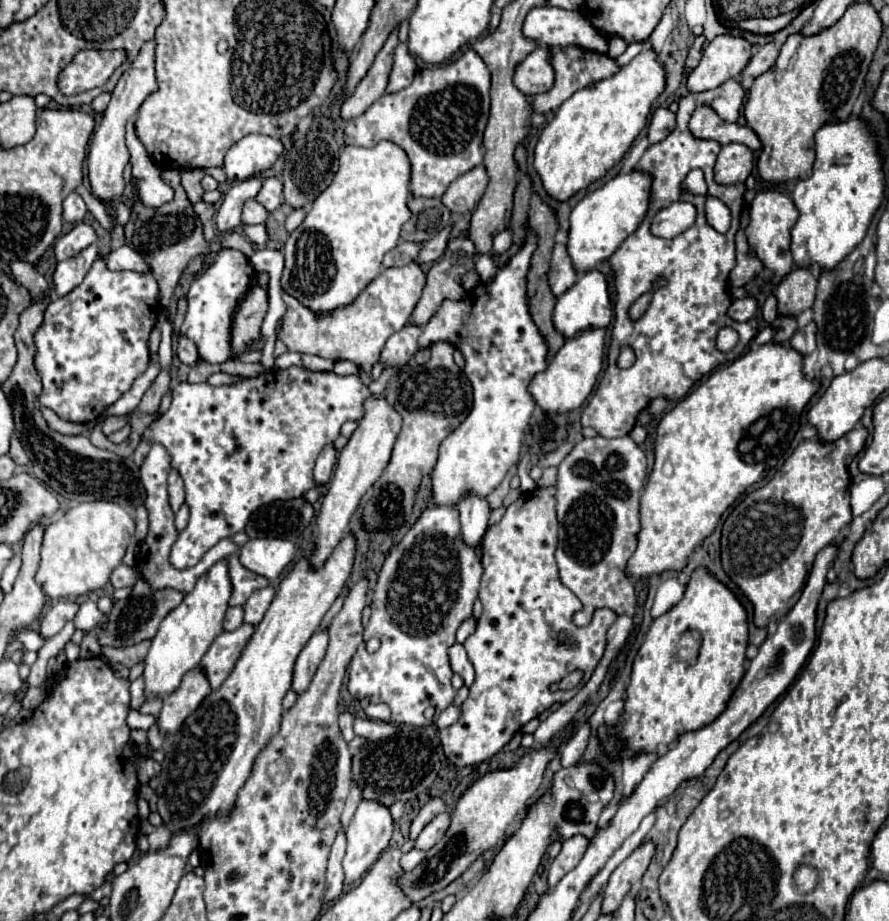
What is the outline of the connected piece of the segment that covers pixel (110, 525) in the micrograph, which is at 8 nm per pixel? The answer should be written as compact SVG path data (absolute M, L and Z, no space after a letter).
M106 500L76 504L46 528L36 582L50 598L70 598L100 590L110 580L112 570L122 562L132 536L134 520L122 506Z

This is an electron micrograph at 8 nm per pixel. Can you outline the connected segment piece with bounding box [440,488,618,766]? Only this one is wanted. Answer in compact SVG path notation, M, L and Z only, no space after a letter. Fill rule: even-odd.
M554 488L524 492L506 508L504 518L484 534L484 574L478 590L484 610L476 632L464 642L476 670L476 680L470 686L470 696L462 704L460 720L440 730L444 754L456 766L480 764L492 758L526 722L554 704L572 700L590 680L606 648L606 630L618 618L612 610L600 608L588 626L578 628L572 622L572 616L582 610L582 602L578 602L574 592L558 576L554 560L558 544L554 494ZM574 670L584 672L576 688L550 690L552 684L558 684Z

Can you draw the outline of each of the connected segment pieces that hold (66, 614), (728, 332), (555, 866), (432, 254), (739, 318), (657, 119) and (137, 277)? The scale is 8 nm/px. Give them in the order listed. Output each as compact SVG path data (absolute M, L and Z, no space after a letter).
M58 600L56 604L52 604L52 608L44 614L42 622L40 622L40 636L44 640L52 638L54 634L58 634L62 630L62 626L74 618L74 614L78 612L78 604L70 602L70 600Z
M730 327L721 328L716 337L716 347L721 352L732 350L739 341L738 333Z
M580 834L562 842L562 850L552 860L552 866L548 872L548 886L550 888L554 888L562 880L562 876L566 876L580 862L582 854L586 852L586 846L588 846L588 838L580 836Z
M452 226L442 228L432 240L428 240L426 244L420 244L420 252L418 252L416 262L436 262L438 258L442 258L444 248L446 248L446 244L448 244L450 228L452 228Z
M740 298L740 300L730 302L728 314L736 322L746 322L746 320L756 316L756 310L758 310L758 304L754 298Z
M656 108L648 126L648 142L656 144L660 140L664 140L676 126L676 116L674 112L670 112L668 108Z
M98 256L80 286L48 304L44 312L44 322L34 334L34 364L42 380L40 404L54 410L62 420L68 422L86 424L104 414L104 410L112 406L124 392L128 392L132 382L146 372L150 362L148 336L158 320L158 312L158 282L152 270L114 272L106 268L106 258Z

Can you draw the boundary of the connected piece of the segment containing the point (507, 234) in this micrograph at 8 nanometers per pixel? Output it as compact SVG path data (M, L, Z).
M504 230L504 232L496 234L496 236L494 236L494 246L492 246L492 250L490 250L490 258L496 260L496 256L504 254L510 246L512 246L512 230Z

